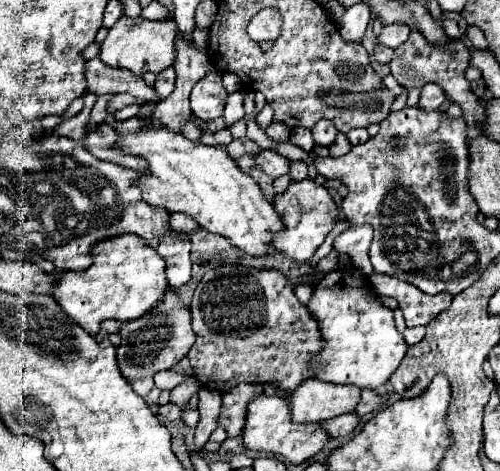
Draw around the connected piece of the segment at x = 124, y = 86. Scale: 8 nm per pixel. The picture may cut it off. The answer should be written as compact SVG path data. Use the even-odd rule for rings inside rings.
M93 58L85 64L85 74L87 74L87 90L95 96L129 92L131 96L151 104L157 104L161 100L157 98L155 88L149 86L141 76L135 76L127 68L111 68L99 58Z

